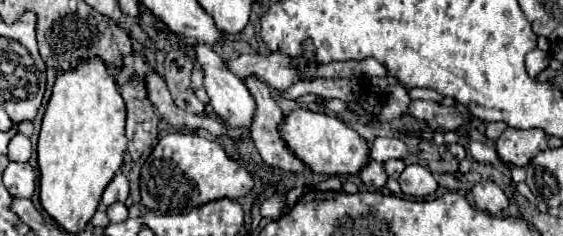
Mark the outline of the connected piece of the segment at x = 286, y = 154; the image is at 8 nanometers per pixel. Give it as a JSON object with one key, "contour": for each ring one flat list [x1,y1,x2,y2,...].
{"contour":[[245,76,243,82,257,104,255,120,251,122,249,132,251,132,251,140,255,142,263,162,267,166,281,168,285,172,295,172,295,174,303,172,307,166,289,152,289,148,279,136,277,126,283,120,283,112,277,106,277,102,271,98,267,84,257,80,255,76]]}

